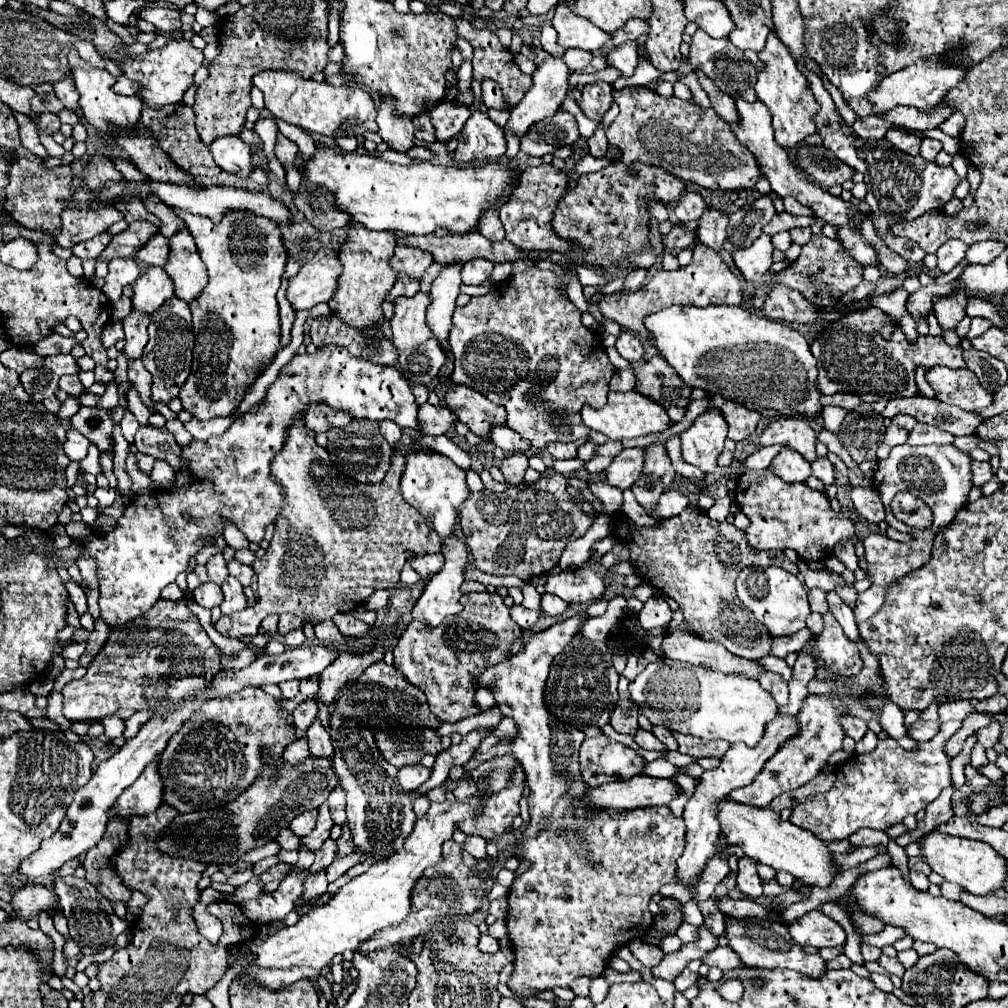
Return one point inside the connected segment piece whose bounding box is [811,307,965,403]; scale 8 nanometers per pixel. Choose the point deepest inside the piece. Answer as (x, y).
(852, 359)

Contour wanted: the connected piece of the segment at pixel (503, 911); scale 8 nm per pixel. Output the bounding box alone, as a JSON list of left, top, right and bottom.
[489,897,507,919]

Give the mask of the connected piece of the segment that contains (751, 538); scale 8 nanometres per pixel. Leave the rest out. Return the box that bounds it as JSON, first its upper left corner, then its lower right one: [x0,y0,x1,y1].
[735,469,855,561]

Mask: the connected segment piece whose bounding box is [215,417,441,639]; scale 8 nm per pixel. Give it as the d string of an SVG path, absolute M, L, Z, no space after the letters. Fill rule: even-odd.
M295 417L295 425L289 429L287 445L281 453L275 455L271 463L271 477L285 491L287 505L275 521L275 535L267 553L253 563L253 571L257 573L257 595L259 601L255 607L247 607L243 613L235 613L233 617L221 617L215 629L225 637L245 637L257 635L259 623L275 613L293 613L295 617L317 625L325 619L331 619L335 613L355 611L365 603L365 599L377 589L391 589L399 581L401 567L405 565L405 551L415 551L415 555L429 555L441 551L439 535L423 521L421 513L415 513L407 501L403 501L399 479L405 471L405 465L391 465L385 479L379 485L363 485L359 481L351 481L351 477L343 475L329 459L327 449L319 447L313 437L307 437L307 429L303 429L303 417Z

